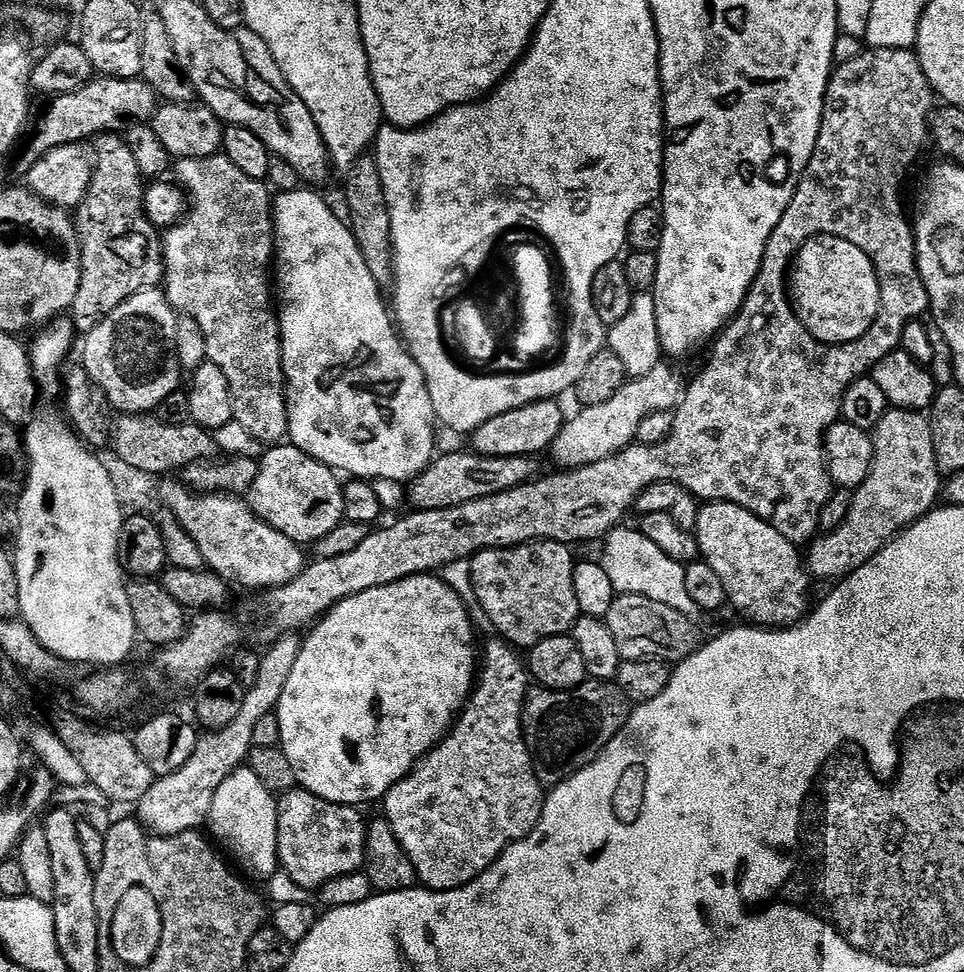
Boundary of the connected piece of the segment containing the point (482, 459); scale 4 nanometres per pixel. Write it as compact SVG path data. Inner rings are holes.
M471 450L448 452L445 456L437 455L423 472L412 477L406 488L406 500L409 505L413 504L413 509L426 511L458 506L472 499L508 491L531 481L537 475L533 460L535 459L527 456L481 456Z

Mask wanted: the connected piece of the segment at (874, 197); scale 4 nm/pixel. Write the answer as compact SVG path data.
M868 48L863 51L841 68L839 65L828 80L822 126L814 154L800 176L790 206L766 242L762 266L750 295L754 298L781 295L786 288L786 273L793 257L812 236L837 235L854 242L870 256L877 271L878 286L884 284L884 320L880 320L880 328L868 336L868 344L864 344L864 352L868 352L868 348L888 348L888 340L901 340L903 328L929 311L928 295L920 292L923 282L916 269L916 237L909 217L908 220L904 217L900 187L904 184L908 167L923 154L924 147L929 147L934 93L915 51L906 48Z

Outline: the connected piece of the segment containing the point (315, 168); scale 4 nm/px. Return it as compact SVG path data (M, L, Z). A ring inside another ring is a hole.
M242 26L242 48L244 48L248 60L256 66L256 70L260 70L266 76L266 82L280 86L280 92L286 96L286 100L290 104L280 104L280 108L270 108L270 110L264 110L262 114L258 114L258 112L250 114L248 106L232 106L232 92L230 90L226 90L226 88L214 90L212 80L195 80L192 83L195 95L207 104L211 112L225 125L237 124L254 134L258 134L258 138L262 138L262 142L267 146L273 157L279 158L281 156L294 171L304 172L306 179L326 179L330 157L310 110L306 110L302 98L298 98L298 94L294 94L294 90L286 82L278 62L274 62L270 50L266 46L266 42L262 42L262 38L258 38L258 34L251 32L247 26ZM248 116L252 116L252 118L248 118ZM248 120L252 120L252 122L248 122Z

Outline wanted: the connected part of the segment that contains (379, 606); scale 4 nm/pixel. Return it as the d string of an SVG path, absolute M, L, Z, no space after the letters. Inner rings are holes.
M423 574L408 576L404 580L395 581L393 584L378 585L377 588L362 590L361 593L354 593L344 600L339 600L332 608L329 608L318 620L315 621L307 629L308 637L299 641L299 648L297 650L297 657L294 658L294 666L290 669L289 677L285 680L285 685L282 686L282 692L276 697L276 706L274 709L274 723L278 729L278 744L284 752L286 758L289 759L290 766L295 772L295 783L301 789L307 792L312 792L319 799L328 800L330 803L360 806L363 800L379 801L390 788L393 787L401 779L401 777L408 775L413 766L445 735L446 729L449 727L450 721L457 715L458 709L465 703L466 697L469 695L470 689L474 684L474 668L472 672L472 663L477 663L478 652L472 649L472 620L468 617L468 612L464 609L462 601L456 597L455 592L446 584L439 580L439 575Z

